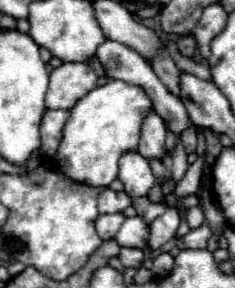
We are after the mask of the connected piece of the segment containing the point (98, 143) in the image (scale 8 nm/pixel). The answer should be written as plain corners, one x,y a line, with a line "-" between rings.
110,79
106,85
92,89
70,109
72,119
64,127
64,139
56,153
60,171
76,183
108,187
118,177
118,159
128,151
138,151
142,121
152,111
152,99
140,85

